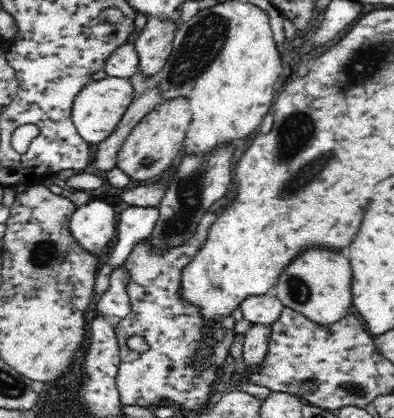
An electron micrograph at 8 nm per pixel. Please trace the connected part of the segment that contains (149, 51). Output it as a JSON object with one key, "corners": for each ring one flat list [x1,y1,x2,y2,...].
{"corners":[[147,19,146,27,132,38,132,43,138,53,139,72,152,78,166,66,177,30,171,20]]}

